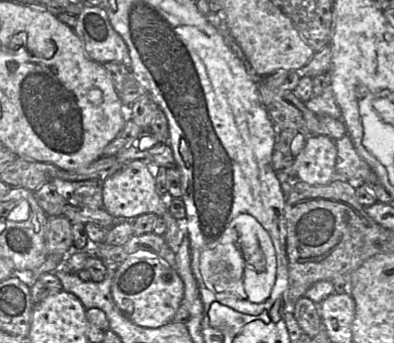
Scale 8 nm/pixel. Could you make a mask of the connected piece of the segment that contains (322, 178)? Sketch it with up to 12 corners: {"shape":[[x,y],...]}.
{"shape":[[326,135],[307,136],[293,177],[311,185],[336,178],[337,149]]}

